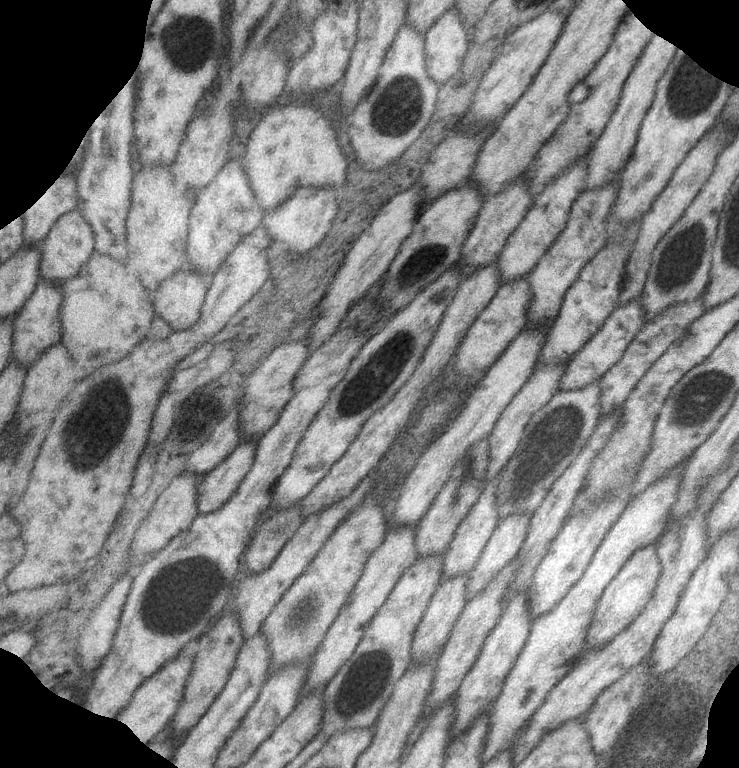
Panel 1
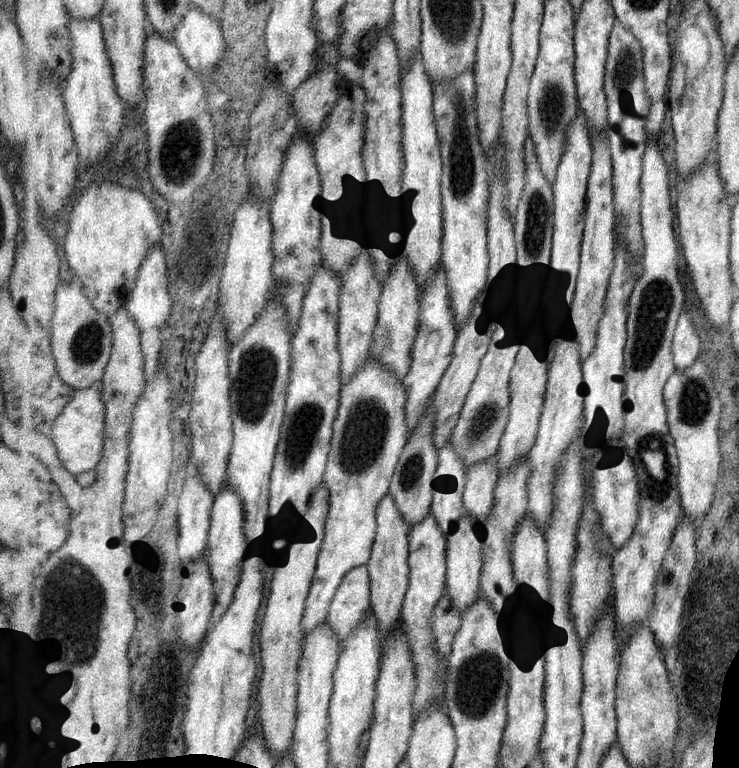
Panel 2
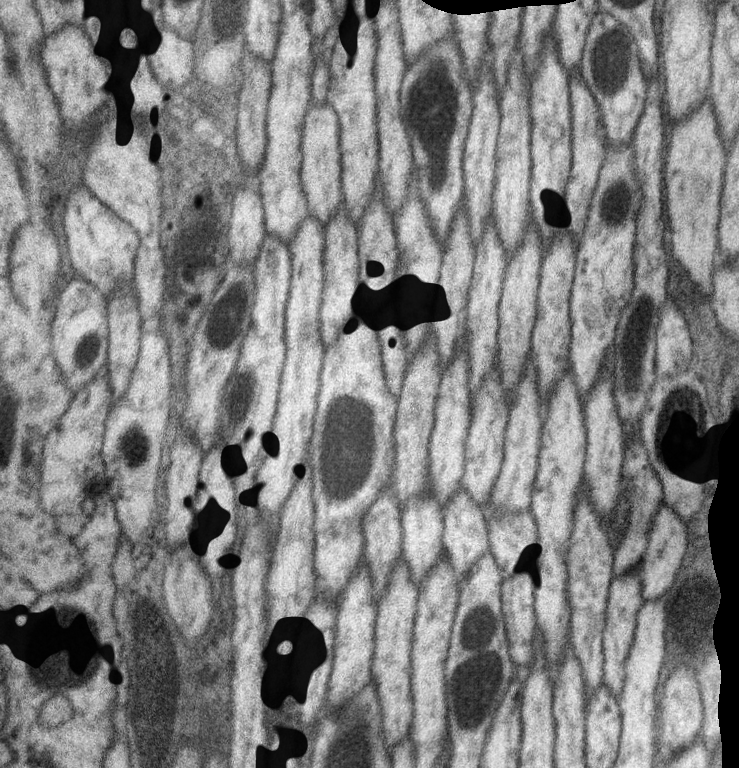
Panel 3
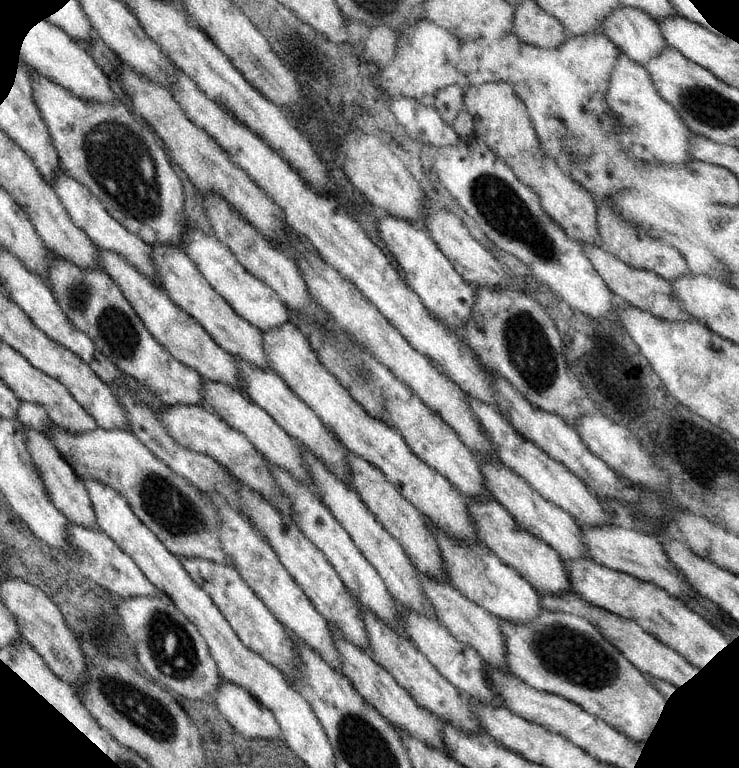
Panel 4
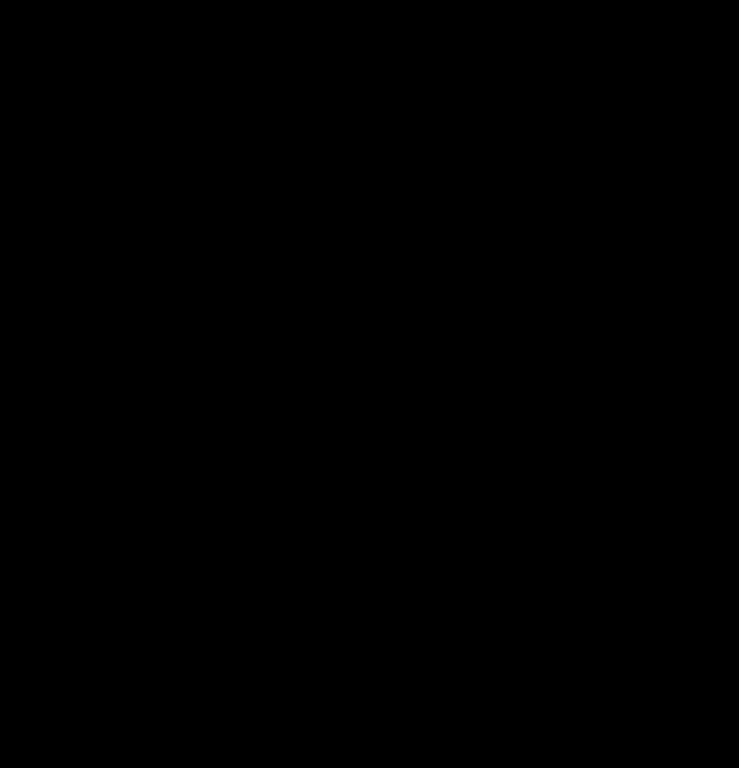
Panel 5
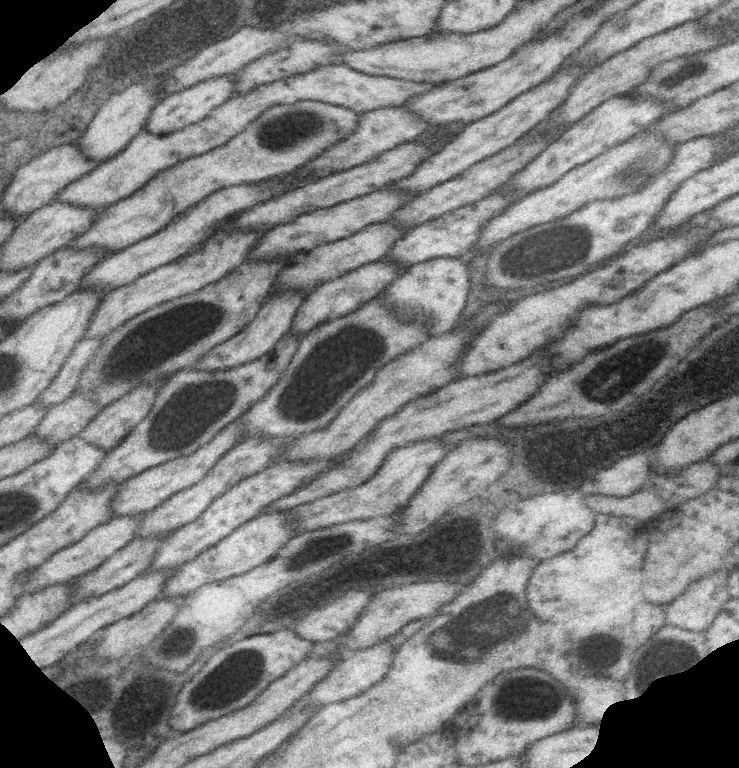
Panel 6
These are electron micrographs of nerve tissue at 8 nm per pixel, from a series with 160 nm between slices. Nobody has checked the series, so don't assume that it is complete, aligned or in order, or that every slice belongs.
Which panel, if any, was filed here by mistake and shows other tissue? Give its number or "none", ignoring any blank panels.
none

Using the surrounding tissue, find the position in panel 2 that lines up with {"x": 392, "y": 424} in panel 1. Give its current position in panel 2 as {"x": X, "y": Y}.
{"x": 332, "y": 484}

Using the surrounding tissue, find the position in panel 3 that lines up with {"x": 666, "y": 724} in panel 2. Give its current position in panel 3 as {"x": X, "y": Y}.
{"x": 650, "y": 698}

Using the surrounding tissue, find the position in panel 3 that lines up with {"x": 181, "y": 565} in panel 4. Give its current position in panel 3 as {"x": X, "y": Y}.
{"x": 613, "y": 458}

